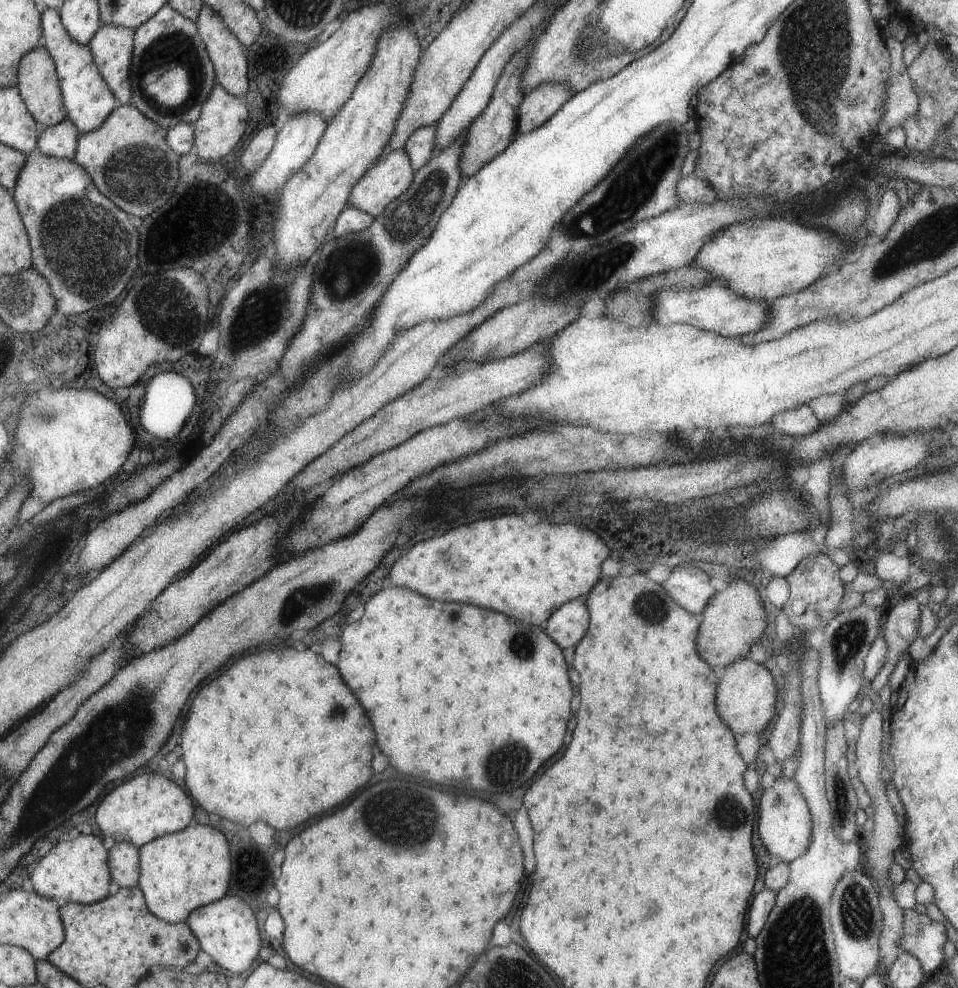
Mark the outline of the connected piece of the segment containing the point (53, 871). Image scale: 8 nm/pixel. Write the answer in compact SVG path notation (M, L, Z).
M99 834L79 835L72 841L61 841L53 845L49 854L41 857L30 869L35 891L43 897L66 900L68 903L92 904L104 900L110 892L112 882L108 864L109 851Z

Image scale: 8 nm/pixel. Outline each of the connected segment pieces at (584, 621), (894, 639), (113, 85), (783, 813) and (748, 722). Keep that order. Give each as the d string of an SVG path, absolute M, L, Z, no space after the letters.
M585 598L563 604L547 620L546 634L561 649L575 647L589 627L589 612Z
M914 595L894 601L883 629L883 637L888 645L886 662L871 682L875 691L879 692L889 683L896 663L907 653L912 641L918 638L919 632L920 604Z
M102 25L89 42L100 74L121 104L130 104L130 82L135 30L118 25Z
M776 778L774 785L764 790L759 812L758 832L771 855L778 856L780 860L790 864L807 851L812 840L813 822L808 803L793 778Z
M746 657L734 661L725 668L724 676L718 683L716 704L722 720L732 728L734 734L758 735L777 715L776 702L779 694L780 686L774 683L771 665L761 665Z

